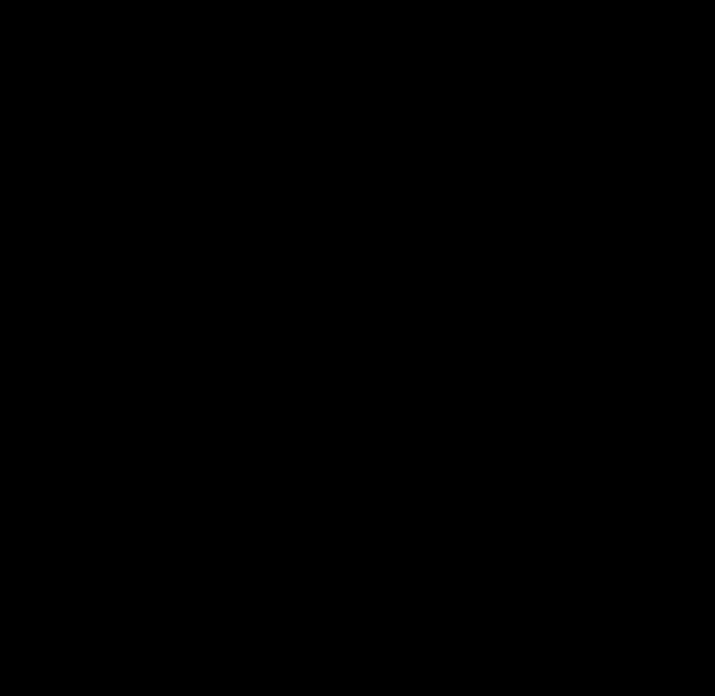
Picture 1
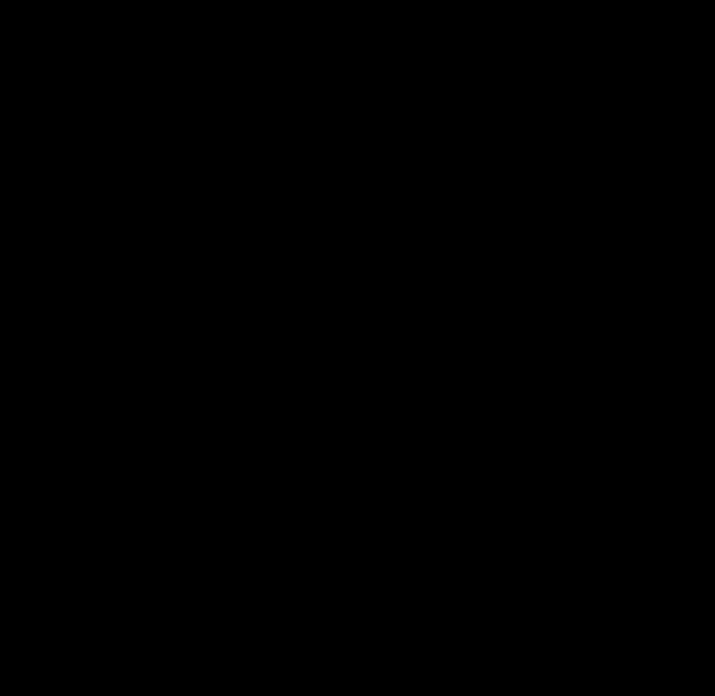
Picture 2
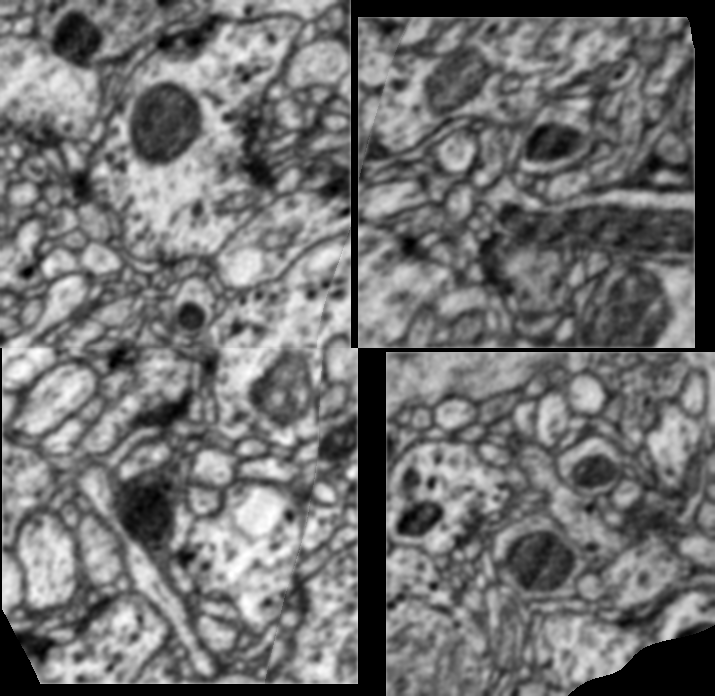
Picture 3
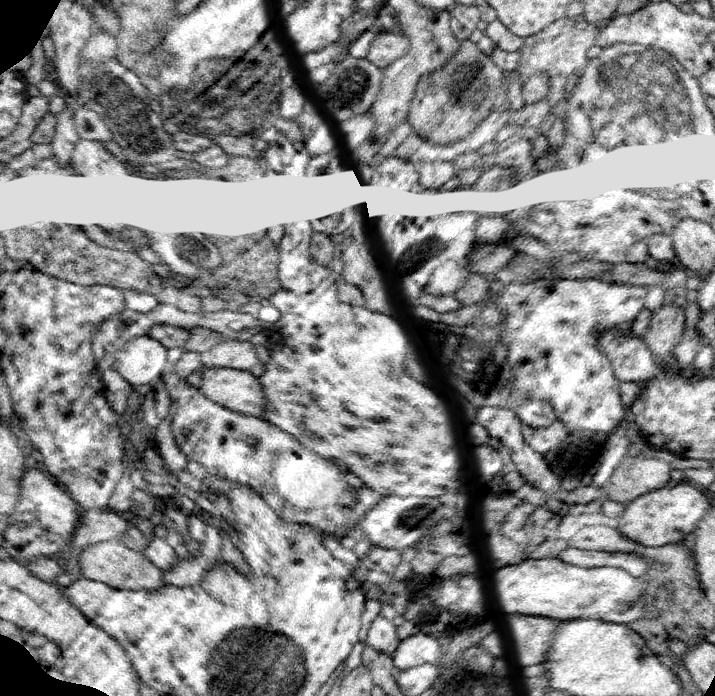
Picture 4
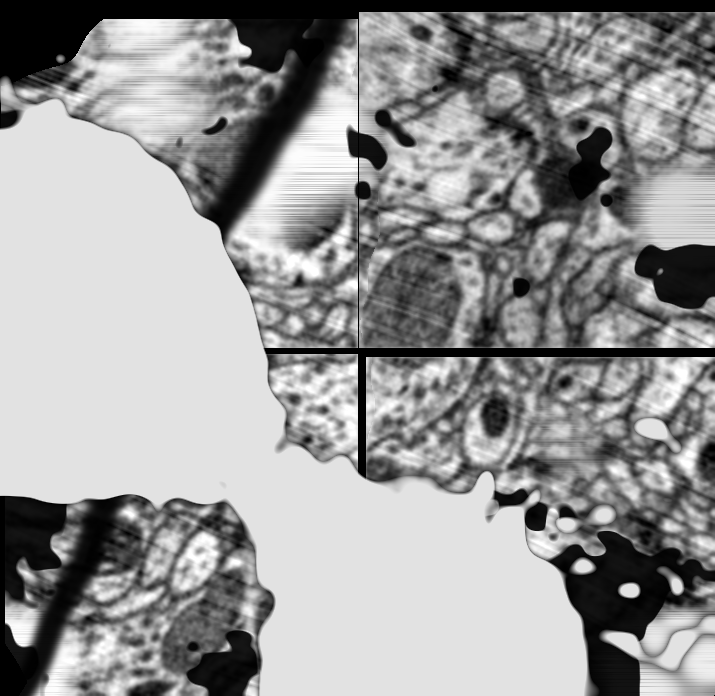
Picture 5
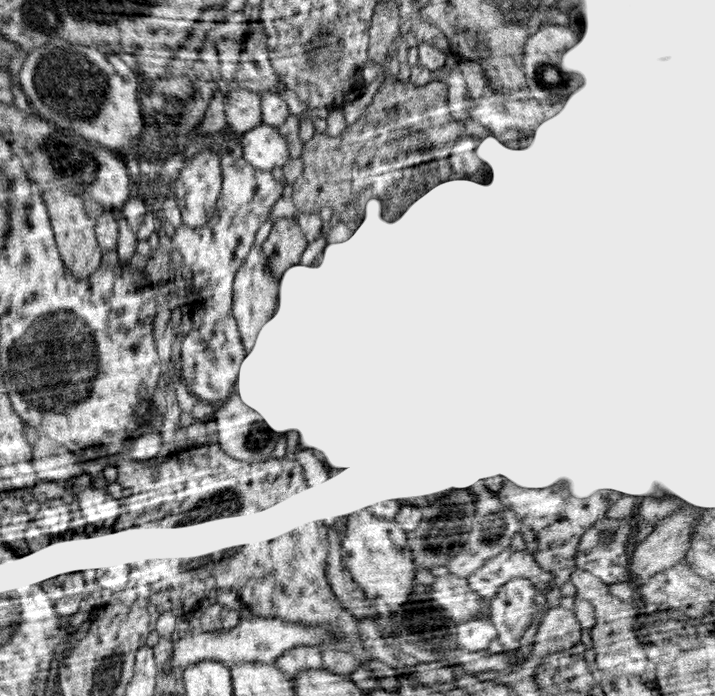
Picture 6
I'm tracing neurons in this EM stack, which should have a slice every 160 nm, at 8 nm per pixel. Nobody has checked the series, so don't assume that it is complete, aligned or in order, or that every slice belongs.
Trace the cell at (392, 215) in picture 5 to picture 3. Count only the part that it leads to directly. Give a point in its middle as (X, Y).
(277, 470)

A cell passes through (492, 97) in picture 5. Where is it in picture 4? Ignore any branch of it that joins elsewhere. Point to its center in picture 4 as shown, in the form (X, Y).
(666, 330)

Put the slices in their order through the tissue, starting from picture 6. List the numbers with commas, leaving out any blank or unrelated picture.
6, 4, 3, 5

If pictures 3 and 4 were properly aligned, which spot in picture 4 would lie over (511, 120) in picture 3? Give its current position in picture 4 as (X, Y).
(72, 321)

